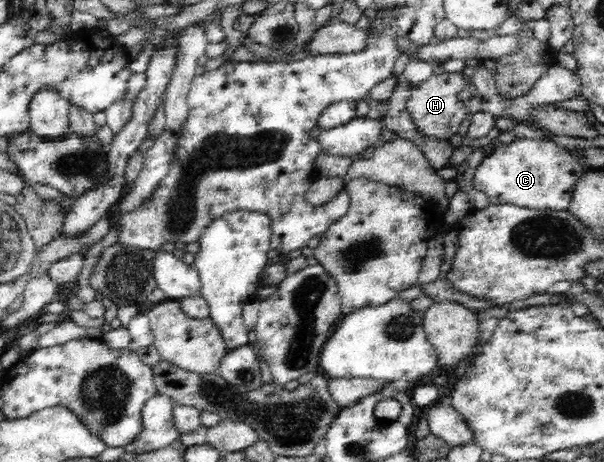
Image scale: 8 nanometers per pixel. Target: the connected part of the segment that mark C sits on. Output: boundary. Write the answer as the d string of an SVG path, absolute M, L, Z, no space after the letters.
M517 138L486 155L477 166L472 180L474 188L485 193L491 204L565 211L570 207L575 182L586 171L587 168L574 159L572 151L551 140Z

